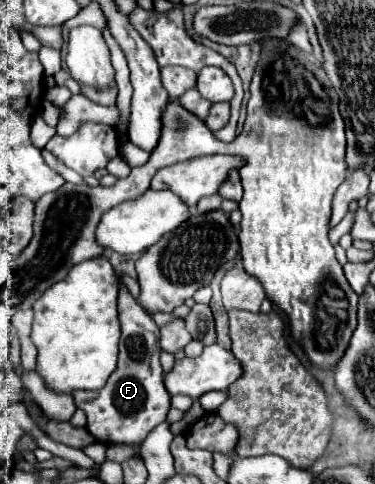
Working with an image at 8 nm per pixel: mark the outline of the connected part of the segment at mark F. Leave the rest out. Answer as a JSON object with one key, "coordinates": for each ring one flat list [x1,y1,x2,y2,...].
{"coordinates":[[126,286,118,296,118,312,122,324,120,338,120,356,118,366,110,374,108,382,100,390,74,390,72,398,76,408,86,412,88,432,102,444,120,444,120,442,144,442,146,434,166,420,170,410,170,394,164,386,162,366,160,366,160,330,154,324,152,316,146,314,138,302,130,296]]}

